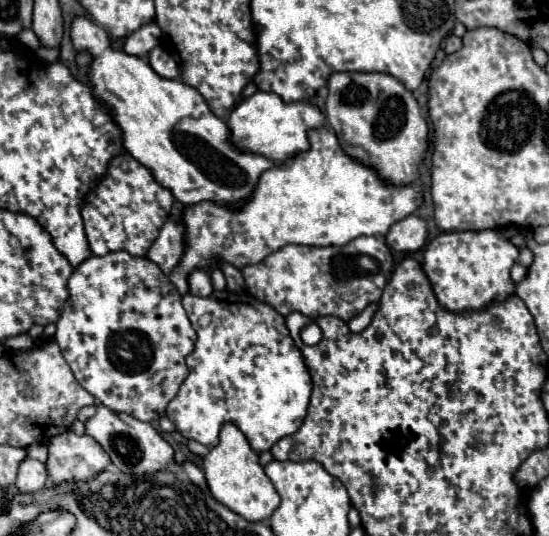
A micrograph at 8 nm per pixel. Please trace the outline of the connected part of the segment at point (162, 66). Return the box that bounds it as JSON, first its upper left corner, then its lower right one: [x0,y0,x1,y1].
[149,47,179,79]

